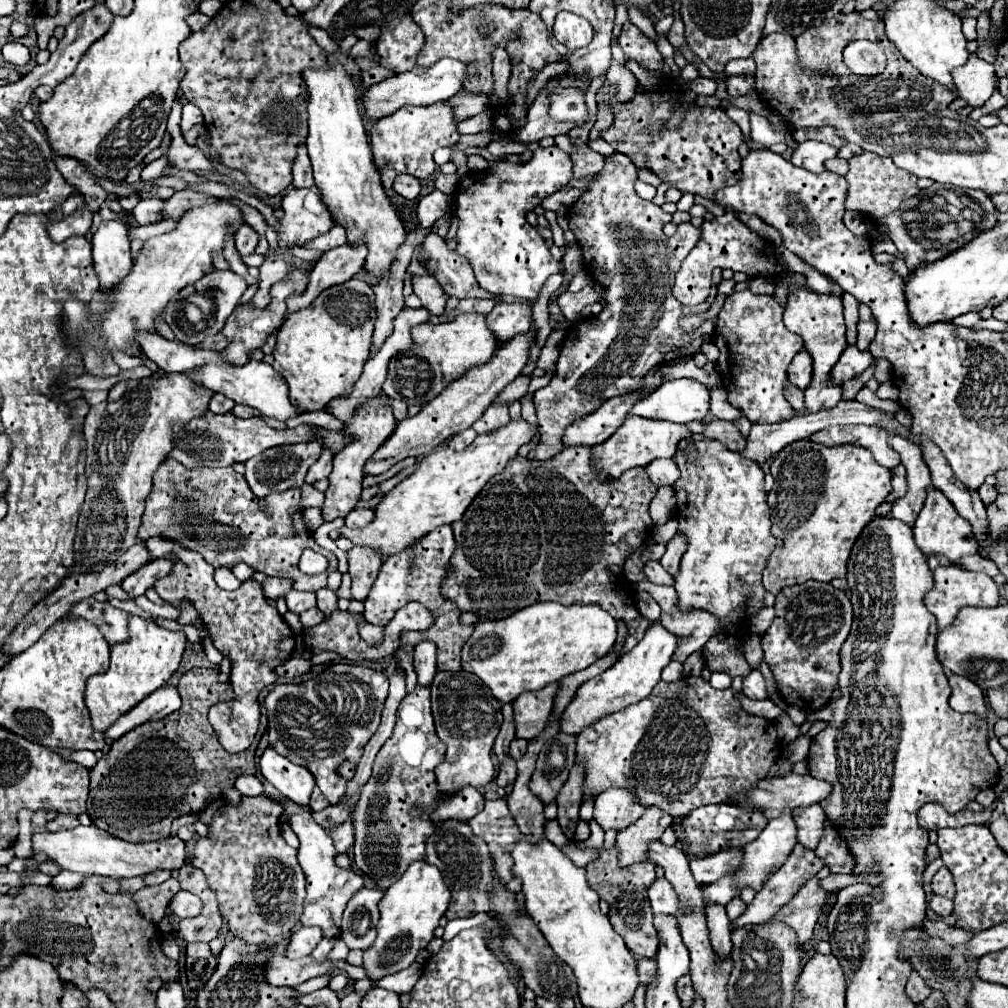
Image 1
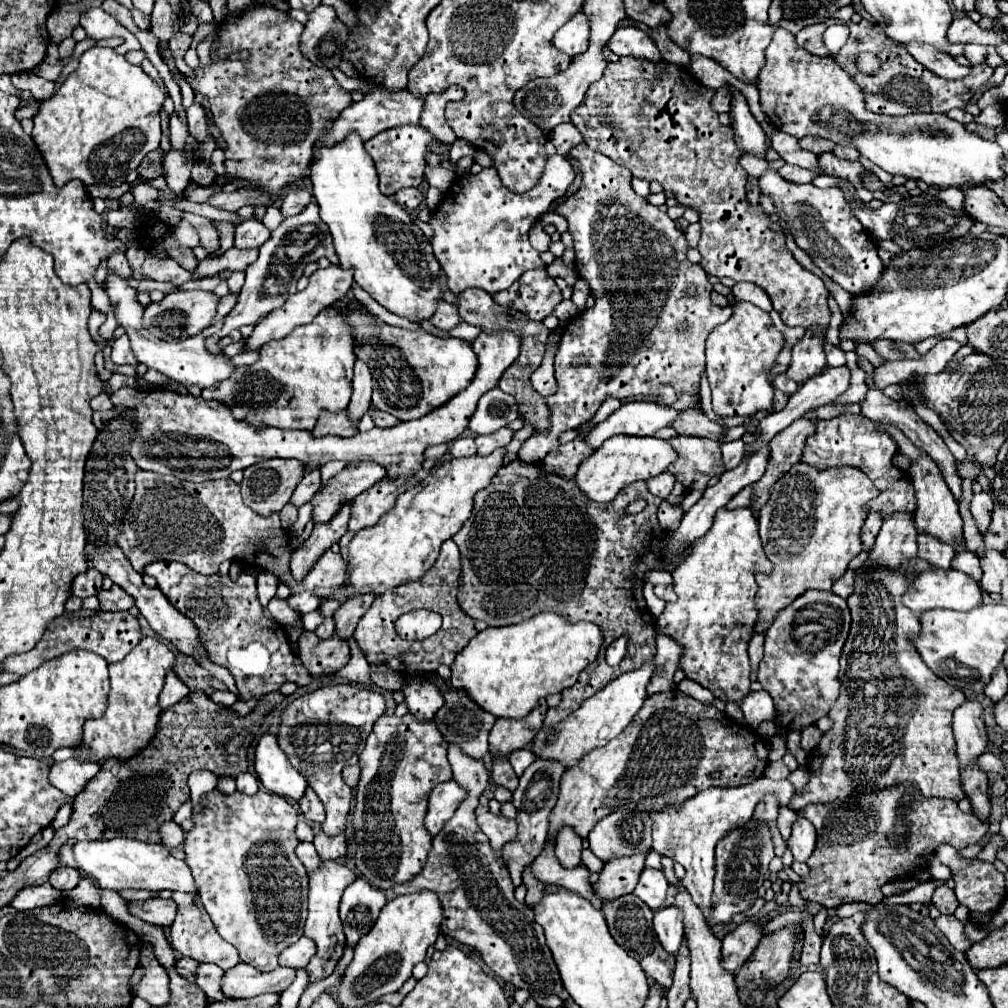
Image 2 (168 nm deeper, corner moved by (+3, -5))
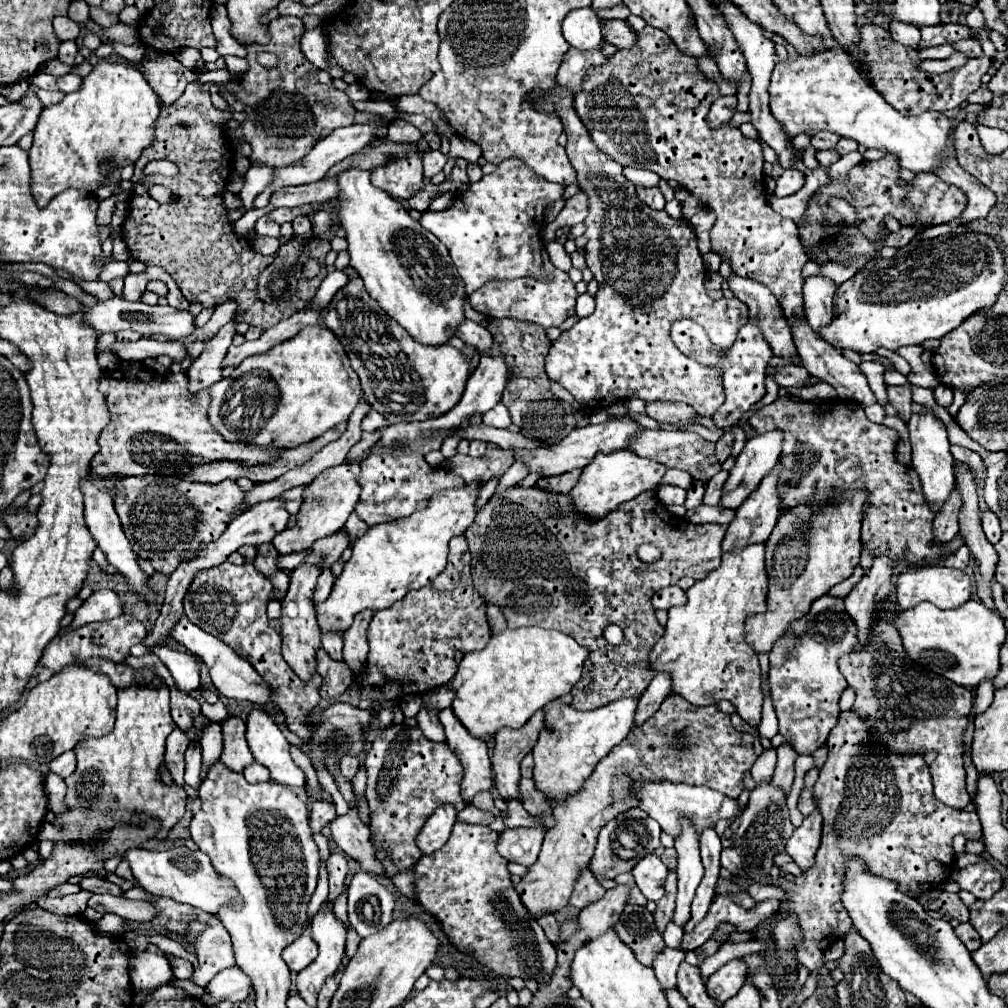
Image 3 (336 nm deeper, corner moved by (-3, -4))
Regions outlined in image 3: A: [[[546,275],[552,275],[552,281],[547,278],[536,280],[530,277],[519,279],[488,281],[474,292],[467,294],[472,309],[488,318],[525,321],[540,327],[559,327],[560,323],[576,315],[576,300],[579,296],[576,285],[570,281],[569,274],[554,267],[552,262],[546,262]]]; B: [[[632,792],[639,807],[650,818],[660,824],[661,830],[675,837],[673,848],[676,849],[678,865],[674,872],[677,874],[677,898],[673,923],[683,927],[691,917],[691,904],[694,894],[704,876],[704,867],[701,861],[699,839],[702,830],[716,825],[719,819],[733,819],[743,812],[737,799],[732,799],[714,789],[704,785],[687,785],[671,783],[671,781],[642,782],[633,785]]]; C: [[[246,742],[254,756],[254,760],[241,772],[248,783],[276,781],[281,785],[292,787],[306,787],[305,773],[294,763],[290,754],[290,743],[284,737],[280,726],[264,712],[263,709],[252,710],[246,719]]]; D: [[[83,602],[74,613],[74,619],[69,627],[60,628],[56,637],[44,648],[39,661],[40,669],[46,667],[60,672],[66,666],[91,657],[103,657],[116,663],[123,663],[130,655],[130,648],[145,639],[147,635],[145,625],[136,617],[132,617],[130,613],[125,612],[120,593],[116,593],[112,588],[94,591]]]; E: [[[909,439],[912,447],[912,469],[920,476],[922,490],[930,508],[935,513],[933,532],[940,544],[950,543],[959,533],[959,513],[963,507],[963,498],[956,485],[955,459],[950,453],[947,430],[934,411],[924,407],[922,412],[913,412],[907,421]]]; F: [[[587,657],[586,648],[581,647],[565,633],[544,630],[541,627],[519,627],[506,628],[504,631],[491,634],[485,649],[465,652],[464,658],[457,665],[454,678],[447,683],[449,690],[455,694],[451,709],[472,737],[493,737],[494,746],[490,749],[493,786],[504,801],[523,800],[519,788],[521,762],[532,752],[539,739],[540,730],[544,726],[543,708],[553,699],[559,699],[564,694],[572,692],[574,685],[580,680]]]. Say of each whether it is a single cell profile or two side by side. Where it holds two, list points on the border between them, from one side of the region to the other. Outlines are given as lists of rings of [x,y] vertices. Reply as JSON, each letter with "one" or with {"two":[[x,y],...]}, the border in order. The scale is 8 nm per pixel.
{"A":"one","B":{"two":[[699,835],[694,826],[683,817],[678,822],[680,830],[675,838]]},"C":{"two":[[254,760],[260,762],[267,769],[271,779]]},"D":{"two":[[125,612],[109,619],[87,622],[74,629],[68,627]]},"E":{"two":[[956,485],[948,494],[937,514]]},"F":{"two":[[542,710],[539,709],[517,728],[504,726],[493,736]]}}

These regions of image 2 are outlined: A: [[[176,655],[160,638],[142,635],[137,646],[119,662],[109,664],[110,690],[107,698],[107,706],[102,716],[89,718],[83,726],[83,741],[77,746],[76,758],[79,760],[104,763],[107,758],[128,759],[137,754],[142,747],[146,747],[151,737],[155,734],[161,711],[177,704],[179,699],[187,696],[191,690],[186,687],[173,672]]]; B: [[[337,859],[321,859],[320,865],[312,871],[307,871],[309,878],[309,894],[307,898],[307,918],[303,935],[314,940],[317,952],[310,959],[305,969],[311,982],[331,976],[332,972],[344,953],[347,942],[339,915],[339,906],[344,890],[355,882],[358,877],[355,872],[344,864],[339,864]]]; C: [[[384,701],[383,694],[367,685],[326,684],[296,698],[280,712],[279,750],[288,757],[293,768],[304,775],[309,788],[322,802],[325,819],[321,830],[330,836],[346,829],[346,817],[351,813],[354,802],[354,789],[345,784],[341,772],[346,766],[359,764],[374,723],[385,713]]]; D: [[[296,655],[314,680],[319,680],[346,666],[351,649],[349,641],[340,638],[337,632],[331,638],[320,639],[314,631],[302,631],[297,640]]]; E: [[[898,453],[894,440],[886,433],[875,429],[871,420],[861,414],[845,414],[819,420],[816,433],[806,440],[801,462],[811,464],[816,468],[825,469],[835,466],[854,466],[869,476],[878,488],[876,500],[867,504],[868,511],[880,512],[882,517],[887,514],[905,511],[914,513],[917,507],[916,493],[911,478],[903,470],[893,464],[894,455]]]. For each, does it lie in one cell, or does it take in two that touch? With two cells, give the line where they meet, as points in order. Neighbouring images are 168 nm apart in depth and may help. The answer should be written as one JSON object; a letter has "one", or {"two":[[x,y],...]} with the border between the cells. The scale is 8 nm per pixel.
{"A":{"two":[[172,671],[165,676],[164,684],[157,698],[157,705],[161,710]]},"B":"one","C":"one","D":"one","E":"one"}

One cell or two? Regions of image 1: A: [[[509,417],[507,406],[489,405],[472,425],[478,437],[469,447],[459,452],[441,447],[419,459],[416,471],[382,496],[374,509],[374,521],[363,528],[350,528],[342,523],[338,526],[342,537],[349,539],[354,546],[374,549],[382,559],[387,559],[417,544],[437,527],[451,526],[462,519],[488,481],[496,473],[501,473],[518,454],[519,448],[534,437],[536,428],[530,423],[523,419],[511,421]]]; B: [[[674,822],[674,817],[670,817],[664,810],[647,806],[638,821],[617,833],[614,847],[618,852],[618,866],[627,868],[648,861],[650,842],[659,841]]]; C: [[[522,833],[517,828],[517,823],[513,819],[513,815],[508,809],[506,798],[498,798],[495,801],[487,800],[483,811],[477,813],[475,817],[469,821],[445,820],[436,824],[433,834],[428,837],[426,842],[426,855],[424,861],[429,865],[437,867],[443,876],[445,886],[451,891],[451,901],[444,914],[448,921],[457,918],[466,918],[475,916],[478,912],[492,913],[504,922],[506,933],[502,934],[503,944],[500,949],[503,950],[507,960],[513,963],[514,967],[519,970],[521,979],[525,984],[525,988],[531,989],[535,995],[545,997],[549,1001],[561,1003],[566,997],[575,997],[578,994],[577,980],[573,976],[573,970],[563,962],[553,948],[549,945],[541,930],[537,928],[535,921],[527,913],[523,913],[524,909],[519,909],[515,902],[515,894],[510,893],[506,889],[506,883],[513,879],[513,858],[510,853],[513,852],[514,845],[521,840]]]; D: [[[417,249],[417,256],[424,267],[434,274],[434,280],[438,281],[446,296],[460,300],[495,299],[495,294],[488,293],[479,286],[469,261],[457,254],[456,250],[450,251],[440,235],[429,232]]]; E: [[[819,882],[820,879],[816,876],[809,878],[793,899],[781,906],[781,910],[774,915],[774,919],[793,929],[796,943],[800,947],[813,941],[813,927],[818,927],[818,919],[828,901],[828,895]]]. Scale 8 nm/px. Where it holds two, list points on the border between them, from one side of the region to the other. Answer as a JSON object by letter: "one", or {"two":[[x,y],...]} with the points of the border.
{"A":{"two":[[510,420],[491,432],[478,434]]},"B":"one","C":{"two":[[468,821],[470,829],[488,846],[493,869],[497,877],[505,883]]},"D":"one","E":"one"}

